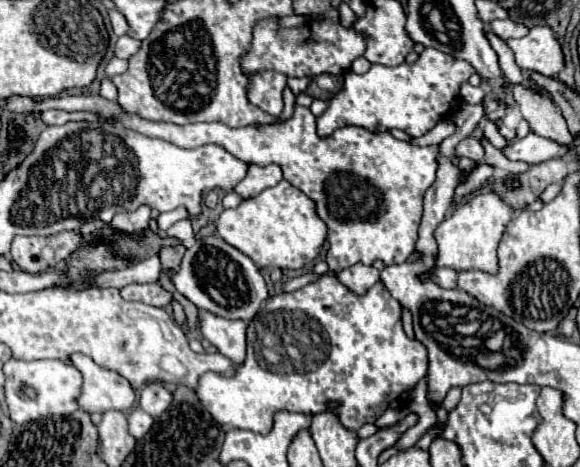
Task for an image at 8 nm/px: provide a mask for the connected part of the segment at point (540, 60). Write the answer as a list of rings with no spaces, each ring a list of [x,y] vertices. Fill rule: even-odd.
[[[535,26],[527,36],[519,40],[507,40],[513,50],[519,68],[539,72],[543,76],[555,76],[563,70],[561,46],[549,26]]]

